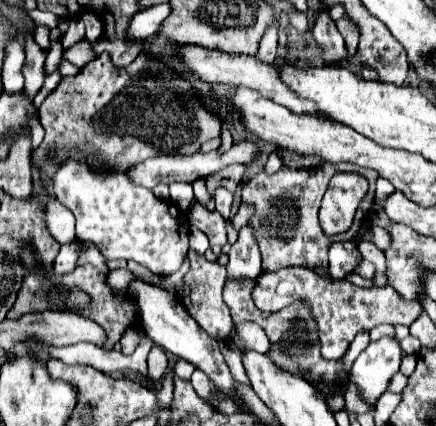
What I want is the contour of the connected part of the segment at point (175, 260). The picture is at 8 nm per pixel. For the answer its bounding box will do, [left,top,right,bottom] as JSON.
[53,160,189,276]

